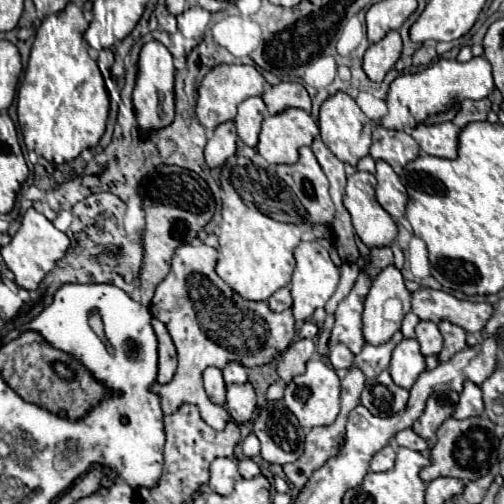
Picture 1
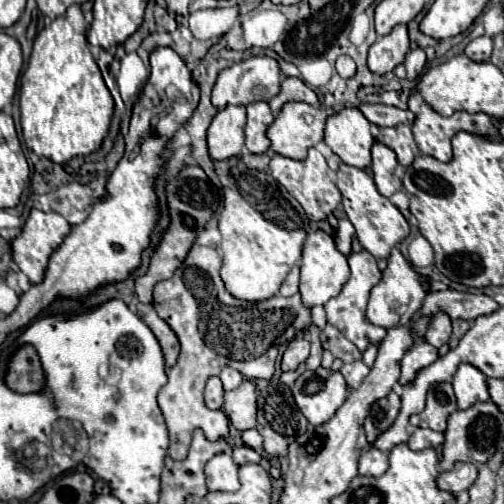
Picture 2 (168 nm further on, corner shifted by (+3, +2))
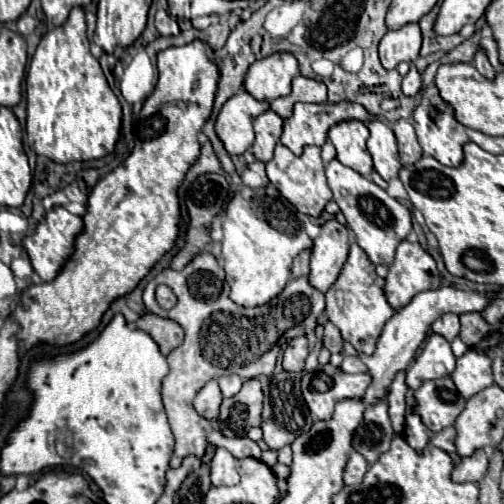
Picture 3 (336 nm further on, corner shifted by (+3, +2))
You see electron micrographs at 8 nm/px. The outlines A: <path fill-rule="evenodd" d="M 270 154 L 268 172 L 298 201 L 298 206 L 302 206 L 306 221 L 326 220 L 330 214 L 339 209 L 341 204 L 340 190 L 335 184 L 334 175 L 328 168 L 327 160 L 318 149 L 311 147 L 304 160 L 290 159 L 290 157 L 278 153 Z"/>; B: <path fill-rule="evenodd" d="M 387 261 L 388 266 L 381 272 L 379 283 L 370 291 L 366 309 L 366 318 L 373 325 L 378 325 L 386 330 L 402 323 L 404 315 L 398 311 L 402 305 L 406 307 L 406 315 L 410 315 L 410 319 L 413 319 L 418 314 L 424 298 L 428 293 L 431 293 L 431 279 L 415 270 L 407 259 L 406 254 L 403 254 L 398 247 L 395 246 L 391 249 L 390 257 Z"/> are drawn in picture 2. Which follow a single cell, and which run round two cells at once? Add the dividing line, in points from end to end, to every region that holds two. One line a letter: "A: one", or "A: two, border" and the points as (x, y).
A: one
B: one

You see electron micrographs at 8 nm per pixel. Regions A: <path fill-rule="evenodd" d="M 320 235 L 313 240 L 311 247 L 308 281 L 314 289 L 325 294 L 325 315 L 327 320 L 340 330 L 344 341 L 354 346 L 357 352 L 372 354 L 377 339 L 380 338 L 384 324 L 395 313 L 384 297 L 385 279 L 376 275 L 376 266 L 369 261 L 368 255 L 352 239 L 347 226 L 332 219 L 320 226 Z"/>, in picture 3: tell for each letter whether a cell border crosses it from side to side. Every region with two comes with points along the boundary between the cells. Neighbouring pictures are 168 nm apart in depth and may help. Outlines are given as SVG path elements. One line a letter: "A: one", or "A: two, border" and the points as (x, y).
A: two, border (352, 239), (348, 247), (347, 258), (339, 274), (325, 293)

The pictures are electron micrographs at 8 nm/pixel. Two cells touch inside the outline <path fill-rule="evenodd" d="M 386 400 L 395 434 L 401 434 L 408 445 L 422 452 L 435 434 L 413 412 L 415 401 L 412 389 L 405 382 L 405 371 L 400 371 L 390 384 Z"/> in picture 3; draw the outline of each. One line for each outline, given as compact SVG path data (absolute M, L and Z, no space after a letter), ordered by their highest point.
M400 371L394 378L394 382L390 384L386 396L387 405L389 406L389 417L395 434L401 434L401 431L404 430L407 413L407 393L408 387L405 382L405 371Z
M408 388L406 394L407 413L404 424L404 430L401 431L401 437L403 437L408 445L413 447L418 452L422 452L427 445L429 445L429 439L435 434L424 425L422 419L416 413L413 412L414 396L412 389Z

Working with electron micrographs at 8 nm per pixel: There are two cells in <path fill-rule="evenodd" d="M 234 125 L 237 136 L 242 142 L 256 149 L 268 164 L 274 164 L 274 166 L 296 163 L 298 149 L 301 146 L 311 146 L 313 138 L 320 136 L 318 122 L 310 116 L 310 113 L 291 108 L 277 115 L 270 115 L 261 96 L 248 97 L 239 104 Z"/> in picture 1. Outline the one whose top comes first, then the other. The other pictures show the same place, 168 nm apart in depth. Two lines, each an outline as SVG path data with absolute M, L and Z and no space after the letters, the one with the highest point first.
M252 96L241 102L237 108L234 125L237 136L249 147L255 148L263 119L268 117L267 107L261 96Z
M291 108L263 119L254 149L268 164L293 164L298 160L298 149L311 146L316 136L320 136L318 122L310 113Z

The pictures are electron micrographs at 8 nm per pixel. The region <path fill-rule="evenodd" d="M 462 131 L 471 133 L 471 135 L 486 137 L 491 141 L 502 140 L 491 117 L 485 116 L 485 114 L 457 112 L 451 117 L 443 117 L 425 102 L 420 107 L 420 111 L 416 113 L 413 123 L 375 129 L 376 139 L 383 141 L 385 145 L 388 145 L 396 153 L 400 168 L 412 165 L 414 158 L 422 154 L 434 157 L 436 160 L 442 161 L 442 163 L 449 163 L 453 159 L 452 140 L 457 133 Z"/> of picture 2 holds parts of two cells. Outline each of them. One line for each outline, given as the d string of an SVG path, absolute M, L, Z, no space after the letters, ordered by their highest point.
M424 102L420 107L420 111L416 113L414 122L410 123L412 133L414 134L416 145L418 145L419 155L428 155L434 157L442 163L449 163L453 159L453 144L452 140L457 133L464 131L465 133L471 133L479 137L486 137L491 141L500 141L502 137L498 129L492 122L491 117L485 116L485 114L470 114L465 112L457 112L451 115L451 117L443 117L438 114L435 109L432 109L431 105Z
M410 123L375 129L376 139L383 141L397 155L400 168L412 165L419 156L414 134Z

